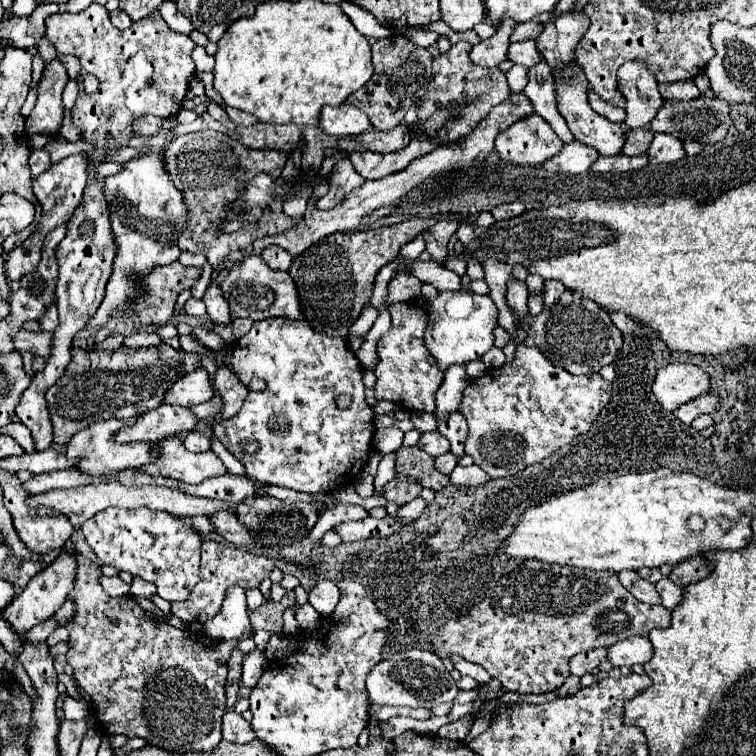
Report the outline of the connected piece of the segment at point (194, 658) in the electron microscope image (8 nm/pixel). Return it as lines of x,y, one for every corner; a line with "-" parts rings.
75,556
77,572
73,590
67,600
75,604
73,618
65,624
69,630
67,662
81,690
91,698
91,712
105,734
125,734
127,738
139,736
147,744
169,752
205,752
221,742
221,718
225,714
225,678
227,660
237,640
213,640
201,632
177,630
169,622
155,622
145,616
131,596
111,598
103,592
99,577
101,566

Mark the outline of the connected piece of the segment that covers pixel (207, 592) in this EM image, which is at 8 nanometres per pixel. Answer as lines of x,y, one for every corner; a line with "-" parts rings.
205,540
201,544
201,574
197,586
191,590
189,598
183,602
173,602
171,604
171,614
181,618
183,622
207,622
213,618
225,600
225,594
231,586
241,586
243,590
259,588
259,584
271,574
275,568
273,560
267,556
255,556
255,554
241,554
229,546

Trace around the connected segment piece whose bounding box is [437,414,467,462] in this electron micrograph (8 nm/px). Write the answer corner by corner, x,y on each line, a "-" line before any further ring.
451,414
447,420
439,420
439,432
451,442
451,452
457,462
465,456
465,440
467,440
467,422
463,414

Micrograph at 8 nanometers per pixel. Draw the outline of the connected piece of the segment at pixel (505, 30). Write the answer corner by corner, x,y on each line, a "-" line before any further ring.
503,22
491,38
475,44
473,50
469,52
471,62
481,68
491,68
491,66
505,62
507,48
509,48
509,36
511,36
513,28
515,28
515,22

